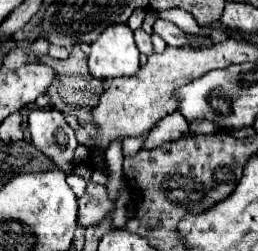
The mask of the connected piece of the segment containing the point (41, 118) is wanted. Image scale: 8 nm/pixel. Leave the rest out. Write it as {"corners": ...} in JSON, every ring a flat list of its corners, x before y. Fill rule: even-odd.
{"corners":[[32,108,28,130,32,134,32,144,50,156,62,172,68,172,74,166,72,162,78,142,64,112,56,108]]}

